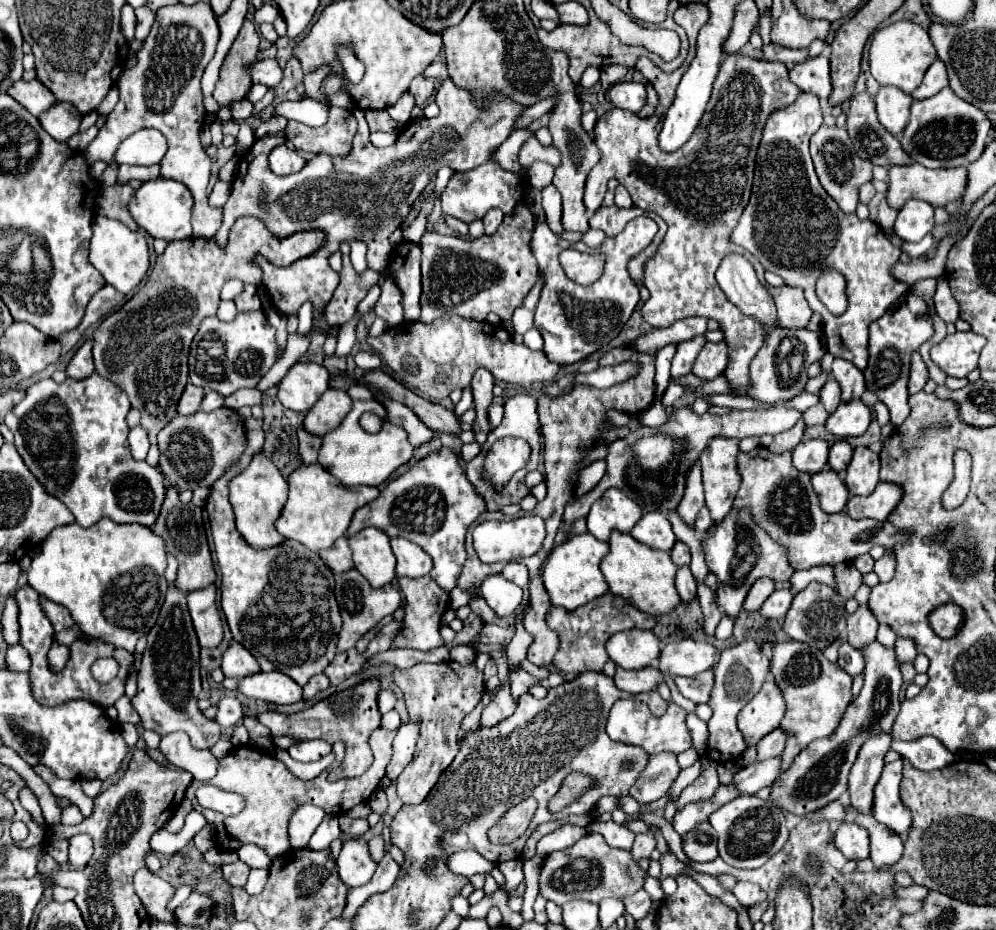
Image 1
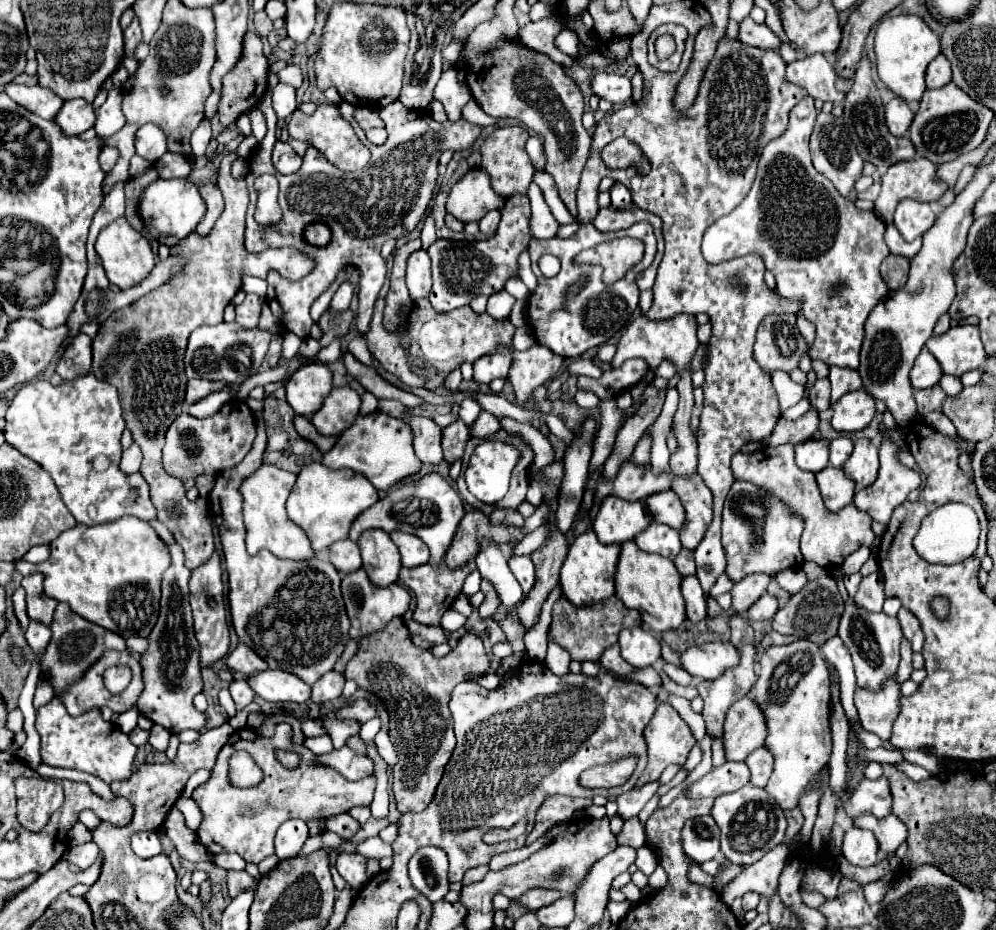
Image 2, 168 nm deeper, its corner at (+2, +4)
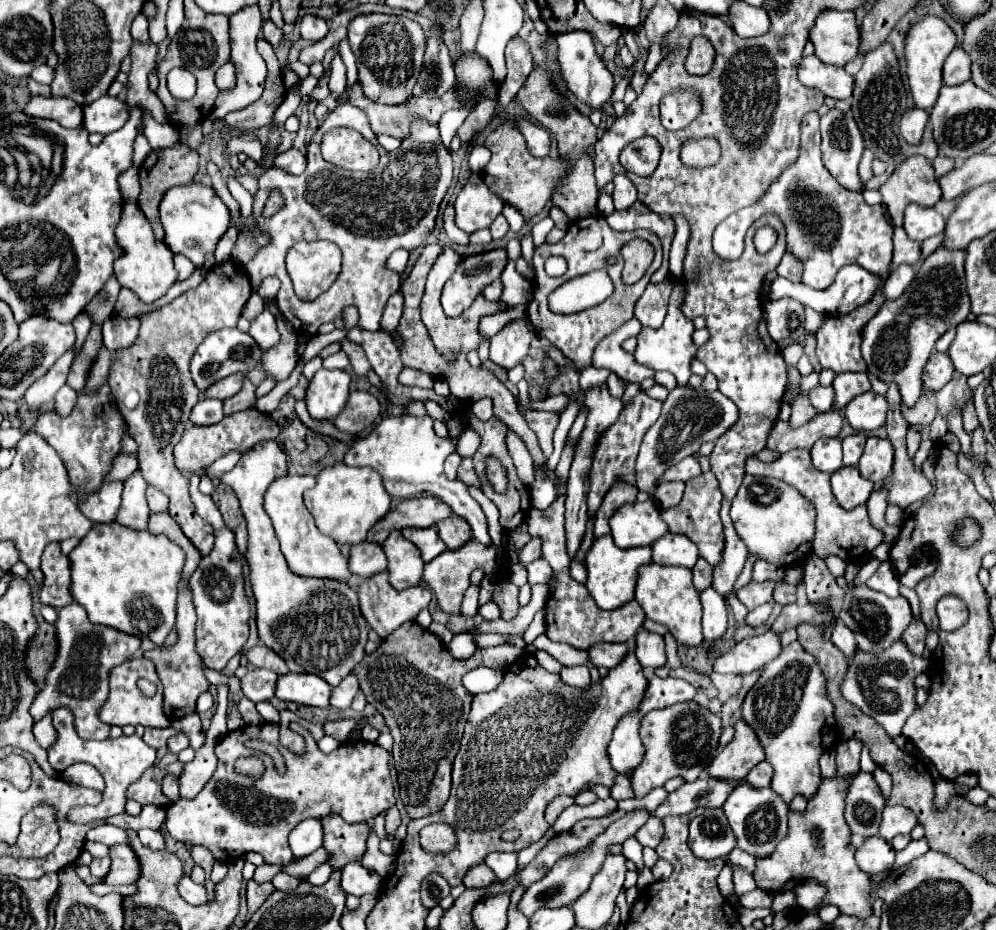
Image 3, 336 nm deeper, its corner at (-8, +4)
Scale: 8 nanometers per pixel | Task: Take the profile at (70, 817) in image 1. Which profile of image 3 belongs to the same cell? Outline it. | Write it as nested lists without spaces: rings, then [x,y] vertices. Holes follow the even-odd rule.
[[[114,845],[109,857],[112,857],[112,867],[102,883],[126,885],[140,879],[140,863],[136,863],[136,853],[128,845]]]

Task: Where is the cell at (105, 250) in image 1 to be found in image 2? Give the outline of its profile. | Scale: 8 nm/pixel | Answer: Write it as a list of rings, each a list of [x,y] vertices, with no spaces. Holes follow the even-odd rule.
[[[118,217],[114,223],[110,223],[108,227],[100,231],[98,241],[96,241],[96,253],[102,259],[108,281],[118,285],[120,289],[128,289],[140,283],[144,277],[148,277],[148,273],[154,267],[154,253],[148,239],[142,233],[134,231],[124,217]]]

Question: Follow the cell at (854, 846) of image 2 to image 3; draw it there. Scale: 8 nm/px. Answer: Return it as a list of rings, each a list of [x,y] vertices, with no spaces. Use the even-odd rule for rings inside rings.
[[[868,837],[862,847],[856,851],[856,863],[864,873],[882,873],[894,865],[896,851],[882,837]]]

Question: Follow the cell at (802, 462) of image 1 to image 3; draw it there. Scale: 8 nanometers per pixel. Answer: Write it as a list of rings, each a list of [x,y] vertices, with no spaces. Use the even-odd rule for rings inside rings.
[[[832,437],[818,439],[810,453],[812,453],[812,463],[818,471],[834,473],[842,467],[842,445],[838,439]]]

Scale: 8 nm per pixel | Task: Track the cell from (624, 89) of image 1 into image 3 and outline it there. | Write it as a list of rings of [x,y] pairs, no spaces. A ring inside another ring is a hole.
[[[570,31],[570,33],[558,35],[556,43],[558,43],[556,59],[558,59],[560,75],[562,75],[568,91],[590,107],[602,107],[606,101],[610,101],[612,89],[614,89],[614,79],[612,79],[612,73],[602,63],[602,59],[598,57],[592,35],[588,31]]]

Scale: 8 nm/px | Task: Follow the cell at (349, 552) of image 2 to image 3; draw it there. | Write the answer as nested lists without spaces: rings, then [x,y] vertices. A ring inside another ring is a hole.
[[[364,541],[352,547],[350,551],[350,571],[352,573],[368,579],[380,571],[386,571],[386,567],[388,567],[388,561],[386,561],[382,545]]]

